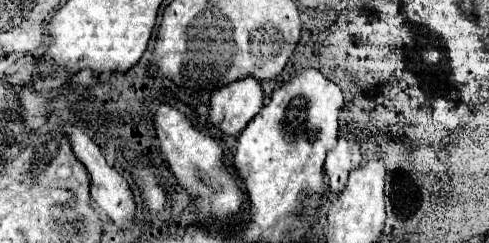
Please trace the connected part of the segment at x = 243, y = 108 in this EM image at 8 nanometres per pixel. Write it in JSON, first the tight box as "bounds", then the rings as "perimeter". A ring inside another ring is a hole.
{"bounds":[210,76,264,136],"perimeter":[[[252,76],[218,88],[210,100],[210,122],[224,134],[238,136],[264,106],[262,84]]]}

